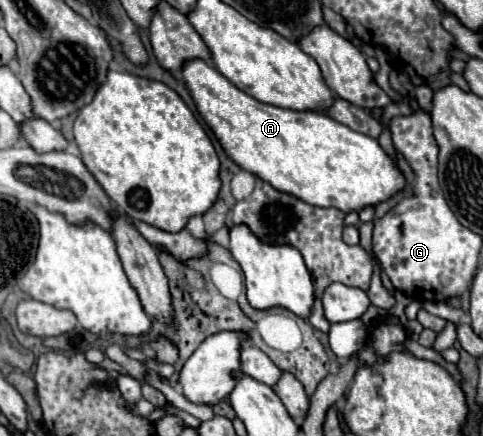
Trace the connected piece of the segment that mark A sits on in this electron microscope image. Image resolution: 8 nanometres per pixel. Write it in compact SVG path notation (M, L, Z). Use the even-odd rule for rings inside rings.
M200 58L184 62L180 74L196 104L198 114L214 132L214 136L222 144L228 158L236 162L240 168L268 182L272 188L292 194L312 206L324 206L324 208L334 206L346 214L360 212L364 206L370 206L370 204L376 206L378 202L388 200L392 194L404 188L404 176L400 174L396 162L380 148L376 138L354 132L348 126L336 122L334 118L328 118L328 114L318 110L298 112L298 110L264 104L252 98L250 94L242 92L234 84L230 84L212 64Z

